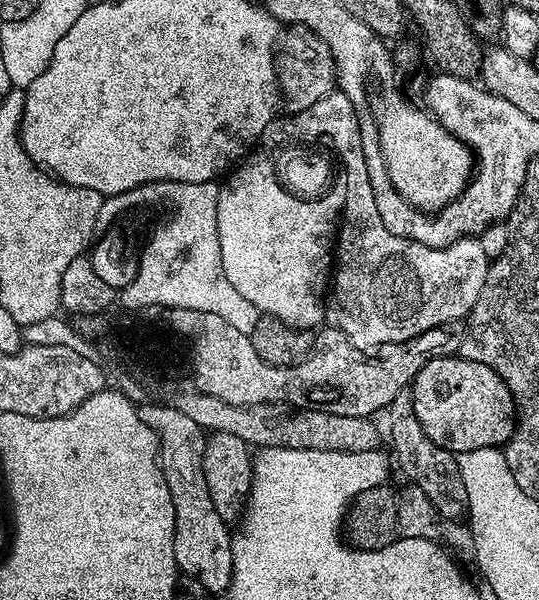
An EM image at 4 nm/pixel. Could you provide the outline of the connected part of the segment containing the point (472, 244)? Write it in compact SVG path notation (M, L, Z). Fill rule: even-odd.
M334 89L327 97L315 101L315 105L307 105L307 109L292 112L288 117L290 119L285 123L284 132L286 136L314 145L326 143L338 155L334 156L340 160L345 171L345 204L335 236L335 266L331 271L331 286L327 291L324 322L336 331L341 331L361 351L369 351L386 347L389 343L407 341L419 333L427 333L427 329L464 320L483 289L483 281L487 281L491 262L487 253L483 253L480 238L466 237L446 247L428 247L410 239L395 237L395 233L391 233L391 229L379 221L375 196L368 190L364 193L361 190L360 193L355 186L360 182L362 184L365 179L361 162L363 145L359 137L357 110L351 101L347 101L347 97L343 97L341 91Z

